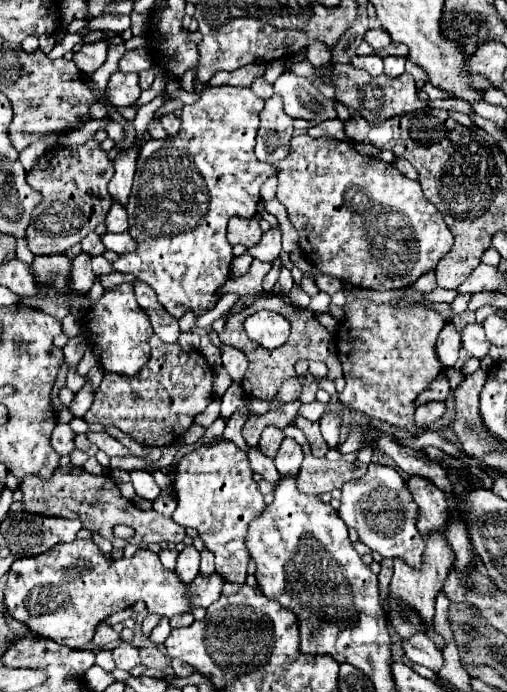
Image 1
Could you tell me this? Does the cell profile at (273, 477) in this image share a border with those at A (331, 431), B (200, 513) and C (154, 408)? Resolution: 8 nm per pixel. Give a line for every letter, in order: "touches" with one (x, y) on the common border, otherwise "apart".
A: apart
B: touches (249, 461)
C: apart

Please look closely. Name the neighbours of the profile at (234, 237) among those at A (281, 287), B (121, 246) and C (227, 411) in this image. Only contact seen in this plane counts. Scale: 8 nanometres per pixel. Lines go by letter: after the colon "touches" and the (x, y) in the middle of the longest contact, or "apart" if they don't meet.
A: apart
B: apart
C: apart

